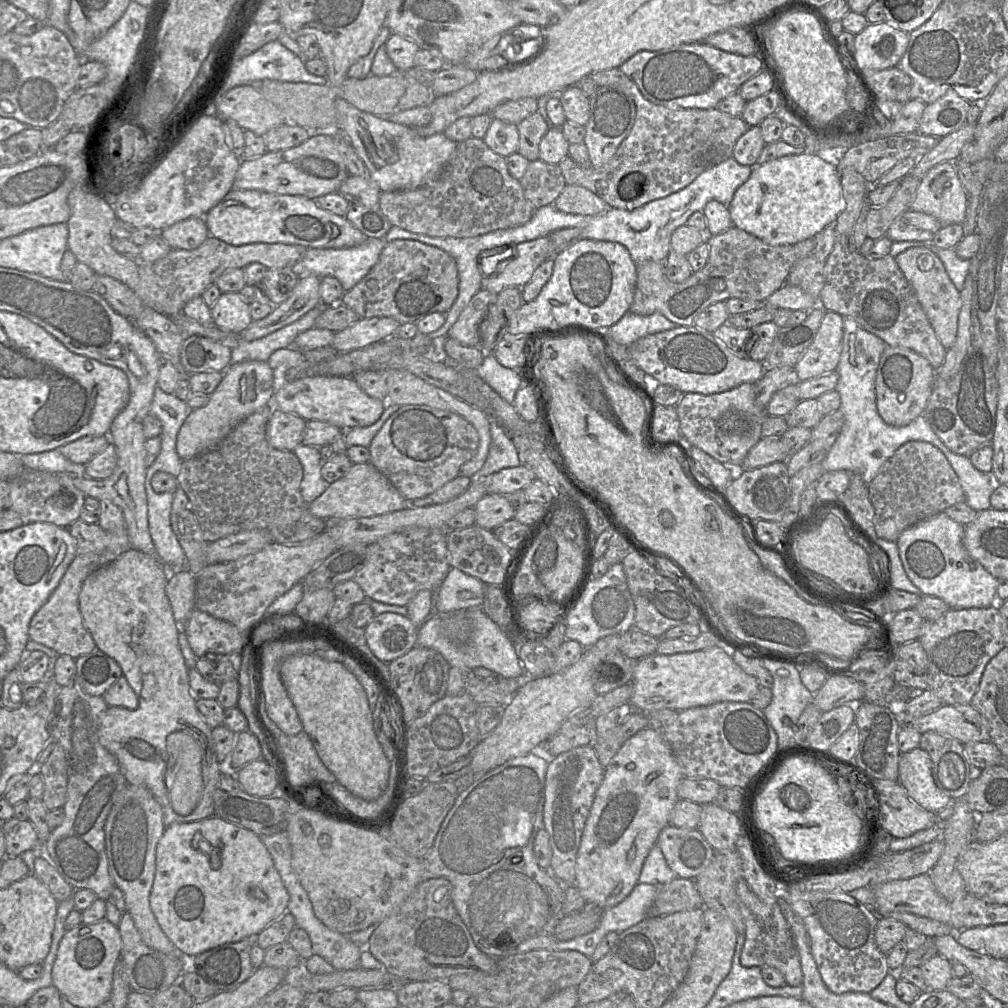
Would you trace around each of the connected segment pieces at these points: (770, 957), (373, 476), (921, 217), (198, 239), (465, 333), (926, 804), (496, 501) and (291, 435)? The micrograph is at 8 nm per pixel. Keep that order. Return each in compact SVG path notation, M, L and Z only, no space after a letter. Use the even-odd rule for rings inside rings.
M744 878L737 883L736 893L745 922L745 943L740 956L741 965L744 967L770 966L783 974L787 984L791 986L801 985L803 972L799 953L789 924L780 907L779 896L778 901L774 903L760 900Z
M352 463L344 476L328 485L327 489L308 504L309 511L321 519L365 518L398 511L406 508L408 502L391 482L372 464Z
M908 210L890 225L886 236L894 241L932 241L943 225L933 216Z
M190 217L165 228L162 237L171 249L193 250L209 237L209 231L204 217Z
M481 289L478 291L448 330L447 336L466 346L480 347L479 326L496 296L497 294L488 290Z
M920 747L901 753L898 771L899 783L925 810L937 813L951 801L951 797L936 786L930 755Z
M486 494L476 503L474 510L475 525L491 531L513 519L515 514L515 508L500 494Z
M274 408L266 429L269 444L278 450L293 451L302 444L306 420Z

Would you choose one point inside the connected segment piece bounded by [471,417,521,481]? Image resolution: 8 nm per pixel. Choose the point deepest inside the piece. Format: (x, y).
(502, 453)

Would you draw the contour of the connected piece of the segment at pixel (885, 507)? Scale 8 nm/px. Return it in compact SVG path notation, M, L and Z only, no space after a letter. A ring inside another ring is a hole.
M909 441L900 446L868 484L874 507L874 527L879 538L897 542L901 533L916 523L965 502L959 479L946 457L928 442Z

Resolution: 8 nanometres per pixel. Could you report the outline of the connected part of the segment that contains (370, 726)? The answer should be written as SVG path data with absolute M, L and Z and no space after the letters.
M294 654L281 662L280 676L303 730L337 781L365 800L380 797L388 786L390 762L377 739L367 694L354 675L339 662Z

